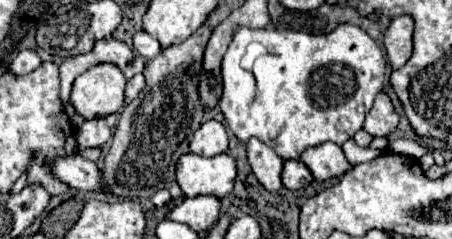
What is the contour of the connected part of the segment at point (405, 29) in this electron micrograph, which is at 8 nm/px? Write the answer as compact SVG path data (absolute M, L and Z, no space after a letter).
M398 16L384 32L382 42L392 70L402 68L412 56L412 28L414 28L414 20L410 16Z

